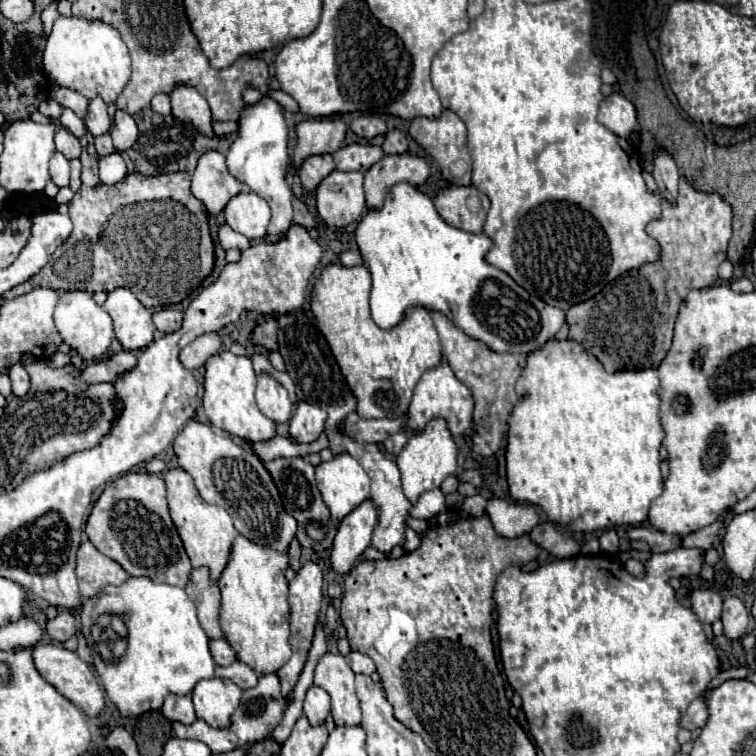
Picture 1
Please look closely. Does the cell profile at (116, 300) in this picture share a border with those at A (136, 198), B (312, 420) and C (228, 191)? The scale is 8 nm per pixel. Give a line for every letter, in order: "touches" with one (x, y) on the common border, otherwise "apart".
A: touches (134, 294)
B: apart
C: apart

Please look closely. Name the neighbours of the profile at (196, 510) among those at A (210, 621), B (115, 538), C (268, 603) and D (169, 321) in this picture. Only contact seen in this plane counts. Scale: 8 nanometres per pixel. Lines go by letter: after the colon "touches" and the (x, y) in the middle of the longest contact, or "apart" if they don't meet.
A: touches (209, 571)
B: touches (174, 523)
C: touches (228, 557)
D: apart

